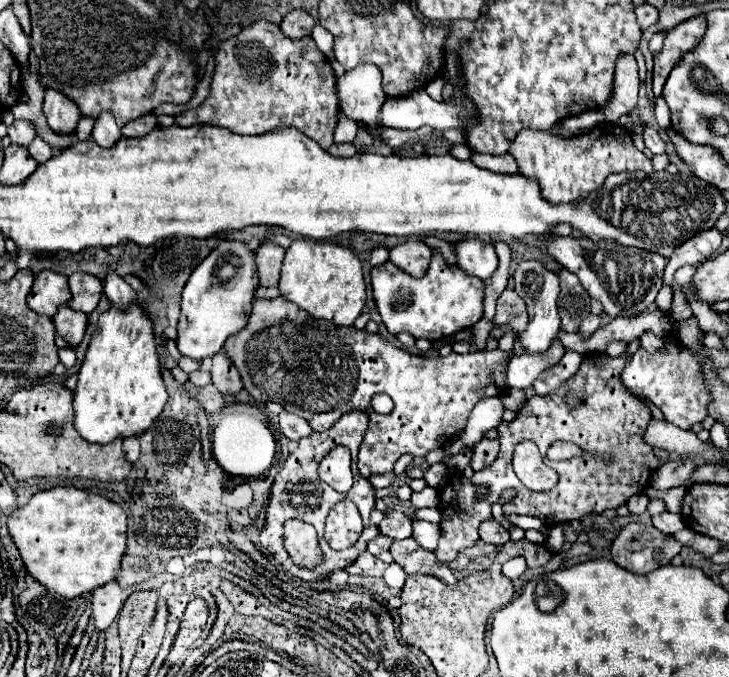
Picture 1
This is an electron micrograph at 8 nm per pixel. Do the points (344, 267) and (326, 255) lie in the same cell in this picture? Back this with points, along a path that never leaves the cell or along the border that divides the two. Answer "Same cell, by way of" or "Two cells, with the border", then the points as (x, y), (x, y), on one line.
Same cell, by way of (335, 260)

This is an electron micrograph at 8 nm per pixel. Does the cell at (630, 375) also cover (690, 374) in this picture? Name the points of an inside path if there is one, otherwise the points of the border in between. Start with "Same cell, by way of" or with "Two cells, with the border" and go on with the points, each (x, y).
Same cell, by way of (633, 371), (658, 374)

